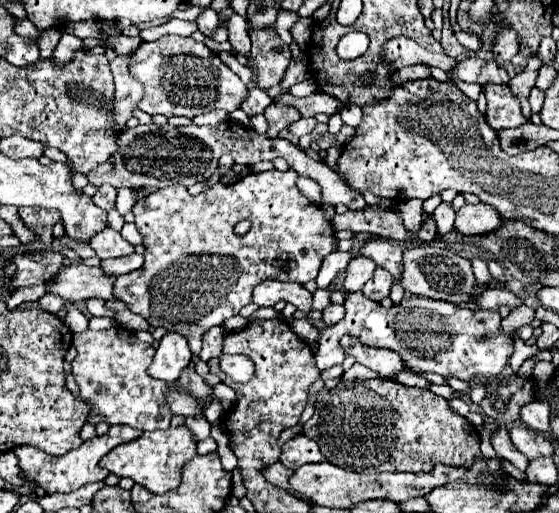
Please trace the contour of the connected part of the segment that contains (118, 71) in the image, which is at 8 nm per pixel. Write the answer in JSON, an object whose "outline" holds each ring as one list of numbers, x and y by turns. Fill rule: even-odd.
{"outline":[[117,56,111,60,111,72,115,78,115,130,123,130,125,122,131,118,137,102,143,98,143,84,129,72,131,56]]}

